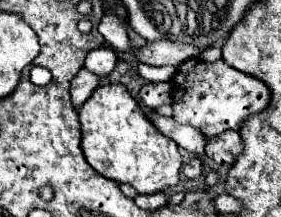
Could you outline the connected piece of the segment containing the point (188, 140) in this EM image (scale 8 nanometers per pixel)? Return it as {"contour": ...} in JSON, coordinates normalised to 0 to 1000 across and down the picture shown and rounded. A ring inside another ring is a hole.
{"contour":[[[548,507],[534,516],[534,553],[541,553],[541,571],[548,571],[569,608],[584,608],[584,618],[598,618],[612,645],[626,645],[633,673],[662,682],[669,700],[683,700],[683,710],[698,710],[698,719],[719,719],[719,710],[726,710],[733,645],[726,645],[726,627],[712,627],[712,608],[698,608],[698,590],[683,590],[683,581],[648,581],[648,571],[633,571],[619,544],[569,535],[569,525],[548,516]]]}

